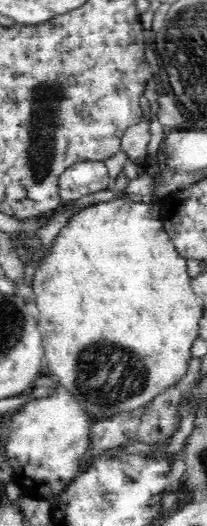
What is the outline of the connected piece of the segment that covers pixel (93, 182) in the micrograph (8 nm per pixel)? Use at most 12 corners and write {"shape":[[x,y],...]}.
{"shape":[[81,161],[61,175],[67,207],[113,189],[107,163]]}

